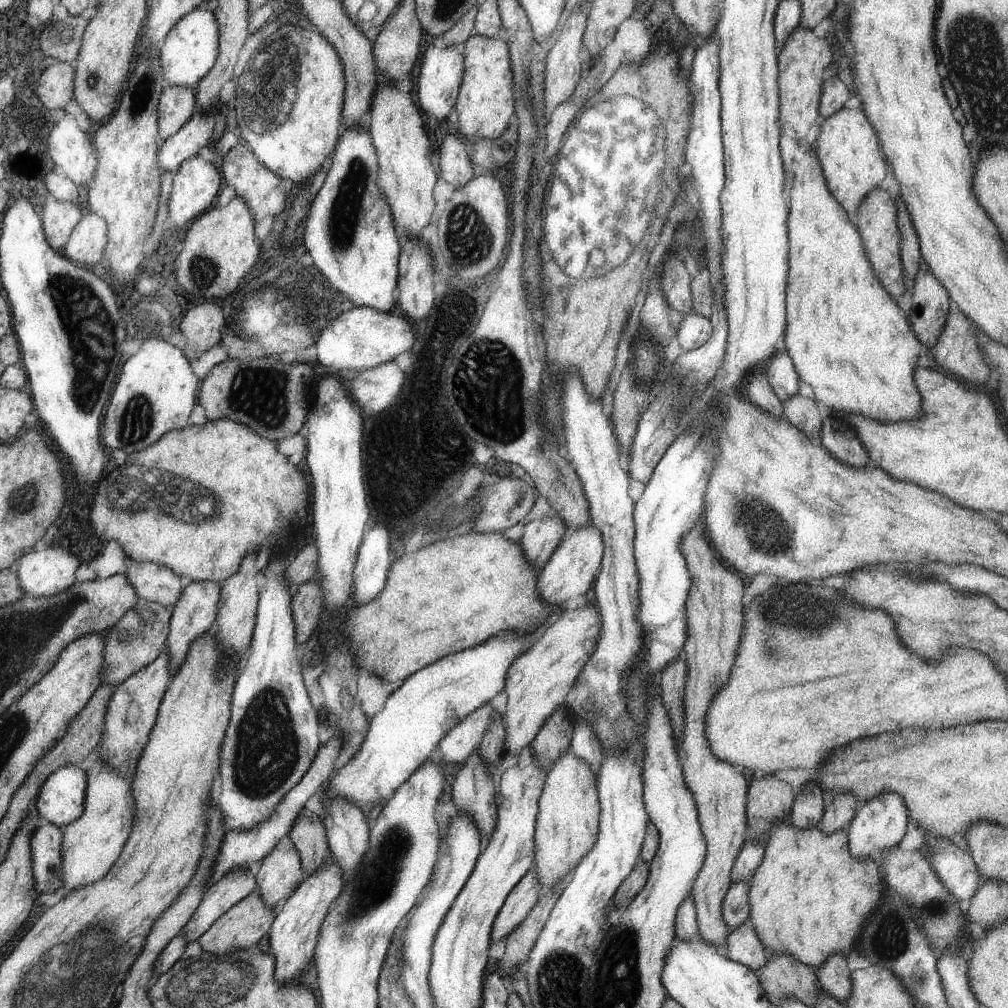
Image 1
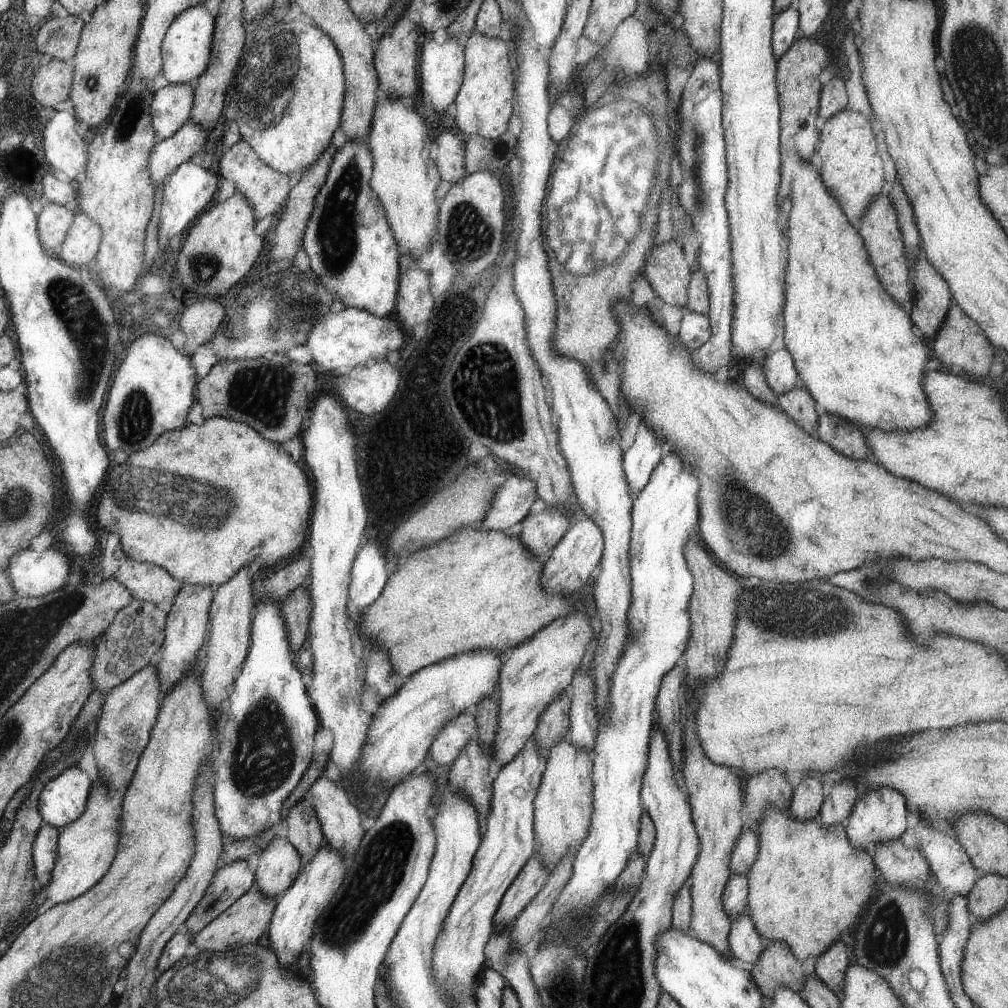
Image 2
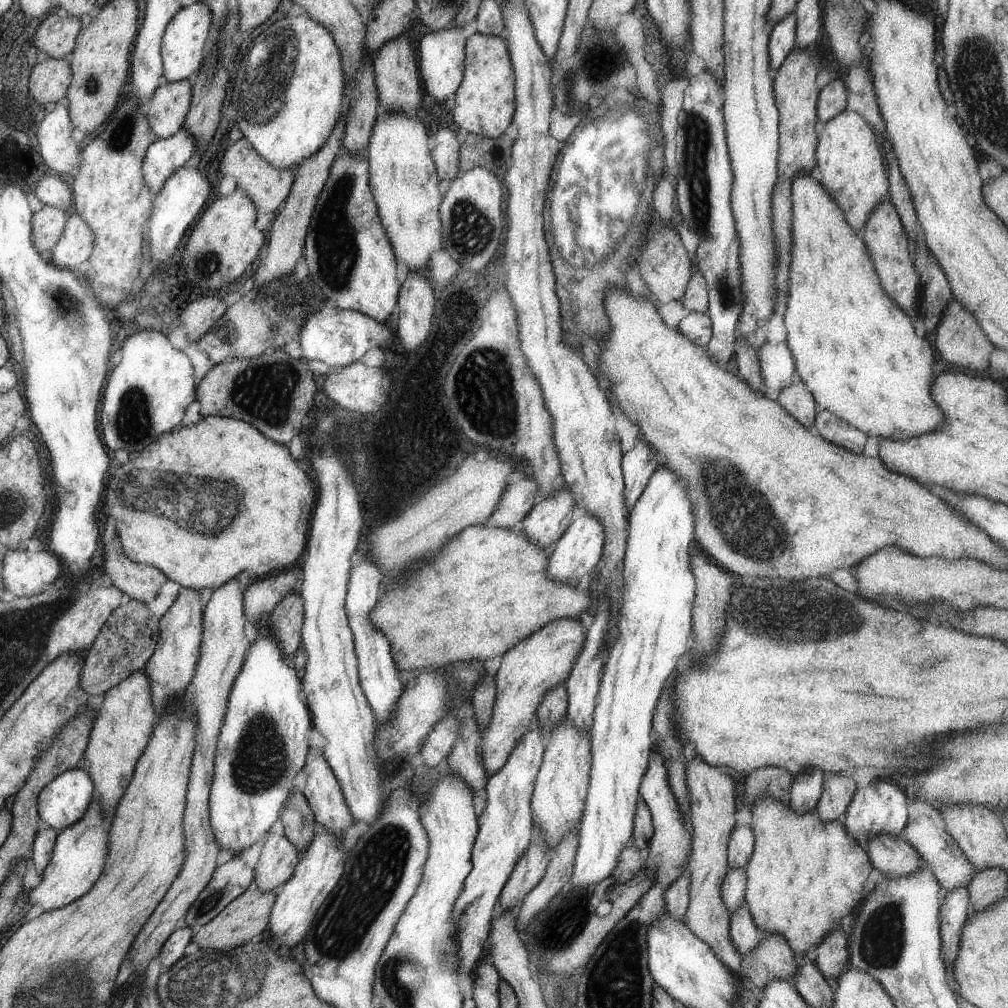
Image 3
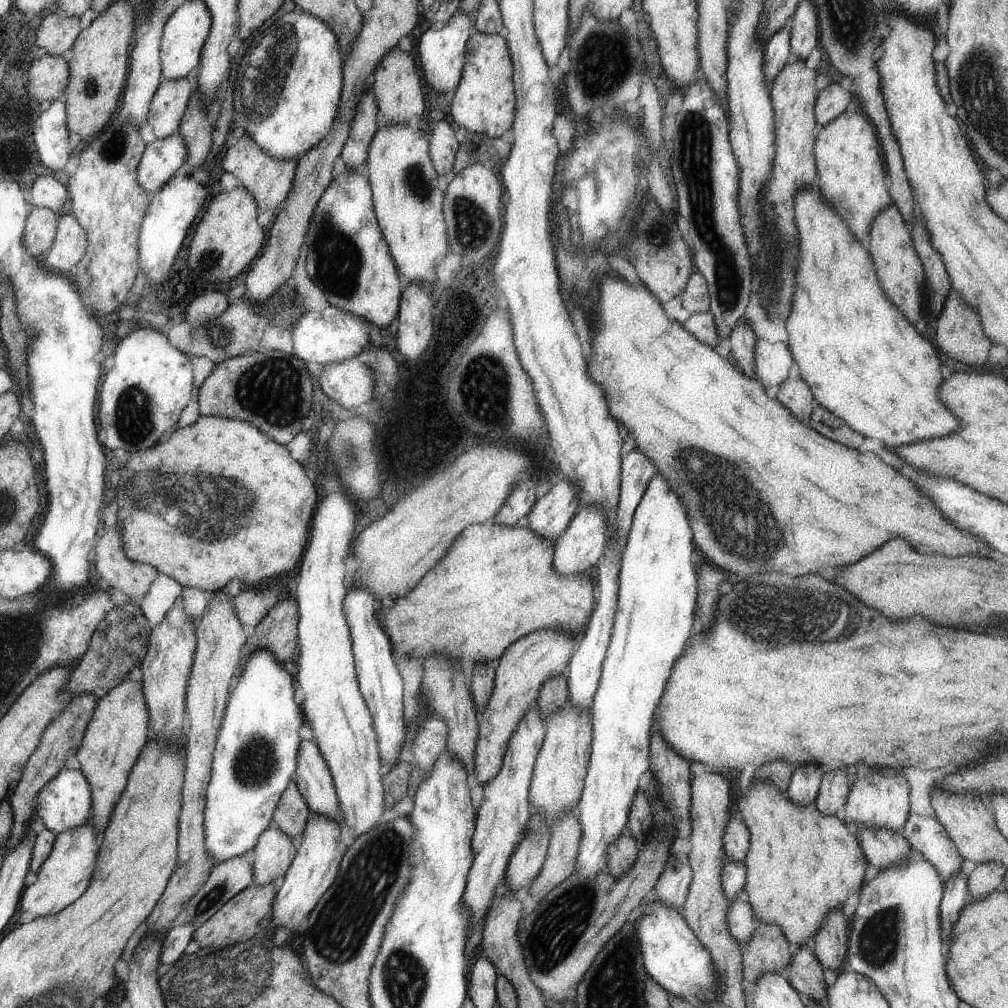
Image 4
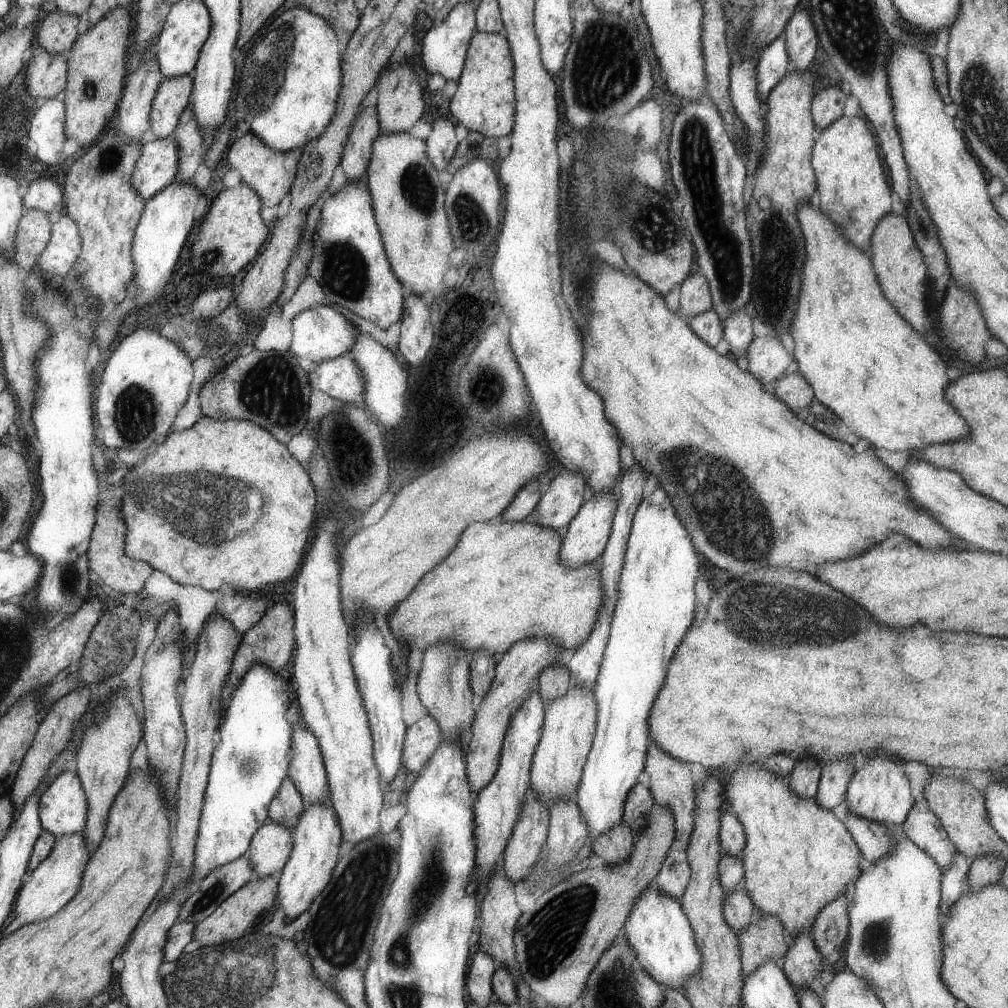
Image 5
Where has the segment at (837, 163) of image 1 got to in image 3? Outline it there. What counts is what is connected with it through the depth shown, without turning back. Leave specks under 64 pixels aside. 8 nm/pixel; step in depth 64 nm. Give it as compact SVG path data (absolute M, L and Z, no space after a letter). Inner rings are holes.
M844 110L823 123L818 132L817 162L810 176L822 184L841 207L854 230L862 230L878 204L888 200L888 180L878 138L863 115Z

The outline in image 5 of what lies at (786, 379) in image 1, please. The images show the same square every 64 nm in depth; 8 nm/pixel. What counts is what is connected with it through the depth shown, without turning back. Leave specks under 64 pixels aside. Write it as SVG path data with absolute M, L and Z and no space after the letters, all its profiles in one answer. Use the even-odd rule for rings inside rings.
M755 336L743 361L765 390L773 393L776 382L785 375L792 360L791 352L779 340Z

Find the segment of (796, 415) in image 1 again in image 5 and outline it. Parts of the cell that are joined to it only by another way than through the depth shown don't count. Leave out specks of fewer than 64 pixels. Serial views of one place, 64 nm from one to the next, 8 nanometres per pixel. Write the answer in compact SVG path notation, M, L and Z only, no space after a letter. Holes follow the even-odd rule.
M799 372L780 378L776 382L773 394L785 402L786 406L789 406L790 410L799 417L805 417L810 405L816 399L812 386Z

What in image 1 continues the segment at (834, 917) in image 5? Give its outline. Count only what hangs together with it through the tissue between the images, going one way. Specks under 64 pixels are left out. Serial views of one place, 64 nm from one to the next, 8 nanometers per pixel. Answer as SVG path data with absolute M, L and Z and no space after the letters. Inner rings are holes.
M832 954L815 974L818 976L820 988L826 995L846 1004L852 994L851 960L849 956Z

